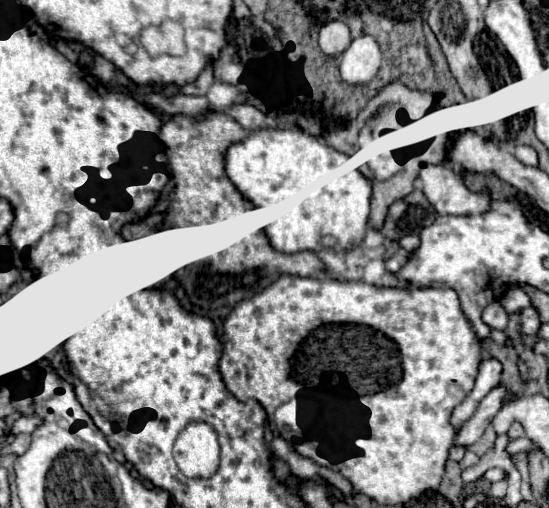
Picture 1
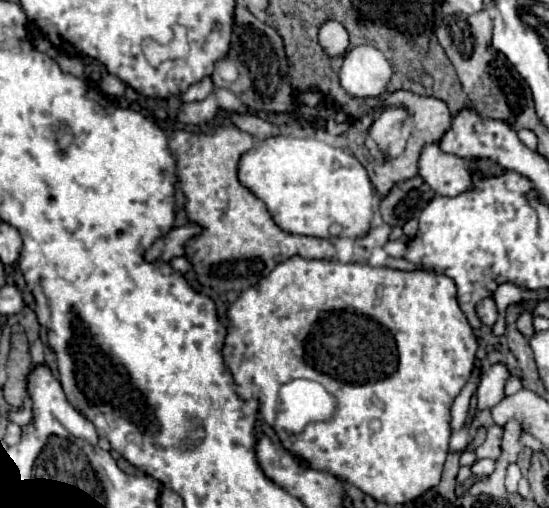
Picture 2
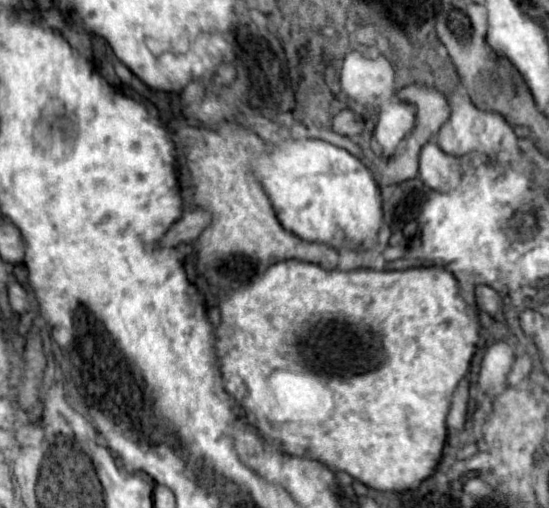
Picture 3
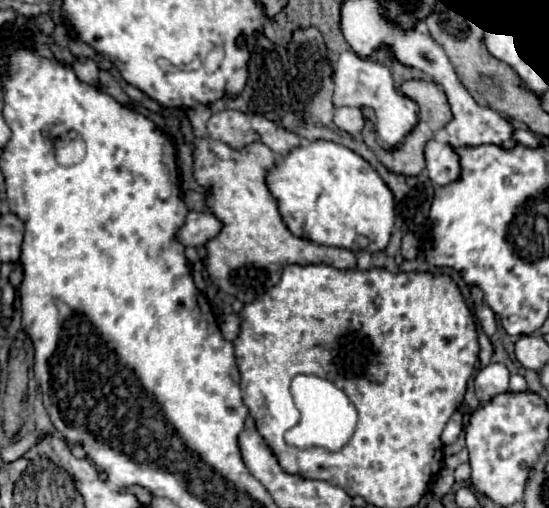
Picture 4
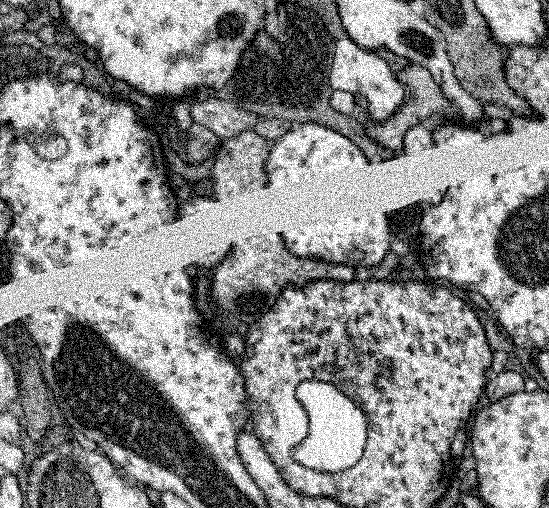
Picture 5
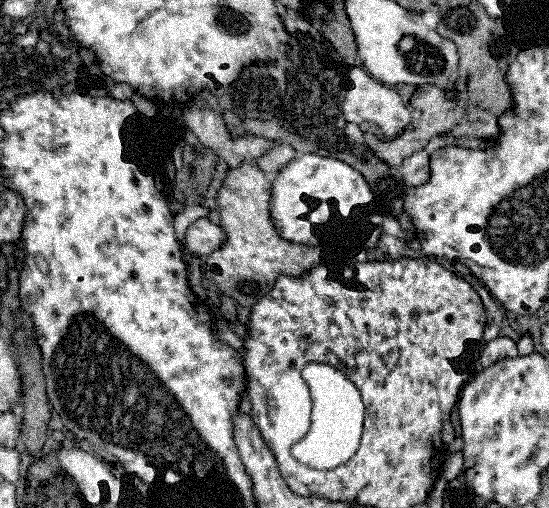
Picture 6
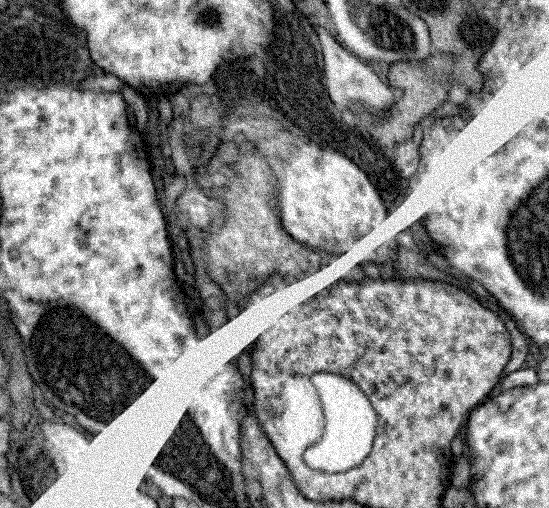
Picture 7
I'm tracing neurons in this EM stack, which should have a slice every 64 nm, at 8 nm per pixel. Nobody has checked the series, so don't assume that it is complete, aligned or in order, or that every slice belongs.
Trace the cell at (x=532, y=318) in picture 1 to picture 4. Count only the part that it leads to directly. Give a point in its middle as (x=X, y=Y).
(x=532, y=351)

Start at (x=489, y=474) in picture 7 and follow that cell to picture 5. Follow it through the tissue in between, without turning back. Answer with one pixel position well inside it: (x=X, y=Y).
(x=521, y=441)

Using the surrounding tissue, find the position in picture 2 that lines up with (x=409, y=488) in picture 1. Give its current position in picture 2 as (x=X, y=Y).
(x=409, y=485)

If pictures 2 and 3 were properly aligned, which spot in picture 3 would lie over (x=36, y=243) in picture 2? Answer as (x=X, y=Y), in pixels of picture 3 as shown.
(x=41, y=245)

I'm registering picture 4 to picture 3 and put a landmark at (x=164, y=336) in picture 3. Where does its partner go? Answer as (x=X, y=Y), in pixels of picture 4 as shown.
(x=170, y=347)

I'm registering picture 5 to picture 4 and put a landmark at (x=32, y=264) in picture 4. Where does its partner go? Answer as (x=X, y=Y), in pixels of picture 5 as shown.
(x=21, y=246)

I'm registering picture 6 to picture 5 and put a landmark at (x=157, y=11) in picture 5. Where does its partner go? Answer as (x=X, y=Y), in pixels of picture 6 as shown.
(x=155, y=3)

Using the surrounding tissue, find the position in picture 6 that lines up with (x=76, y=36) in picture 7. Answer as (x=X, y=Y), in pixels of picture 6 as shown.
(x=84, y=52)

